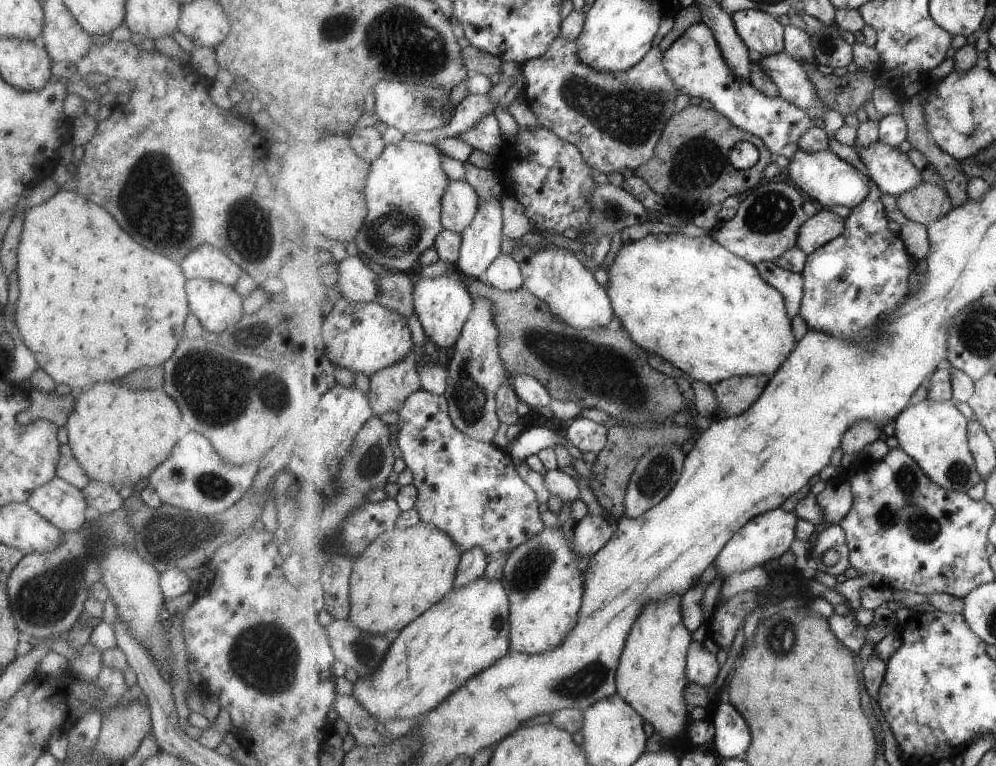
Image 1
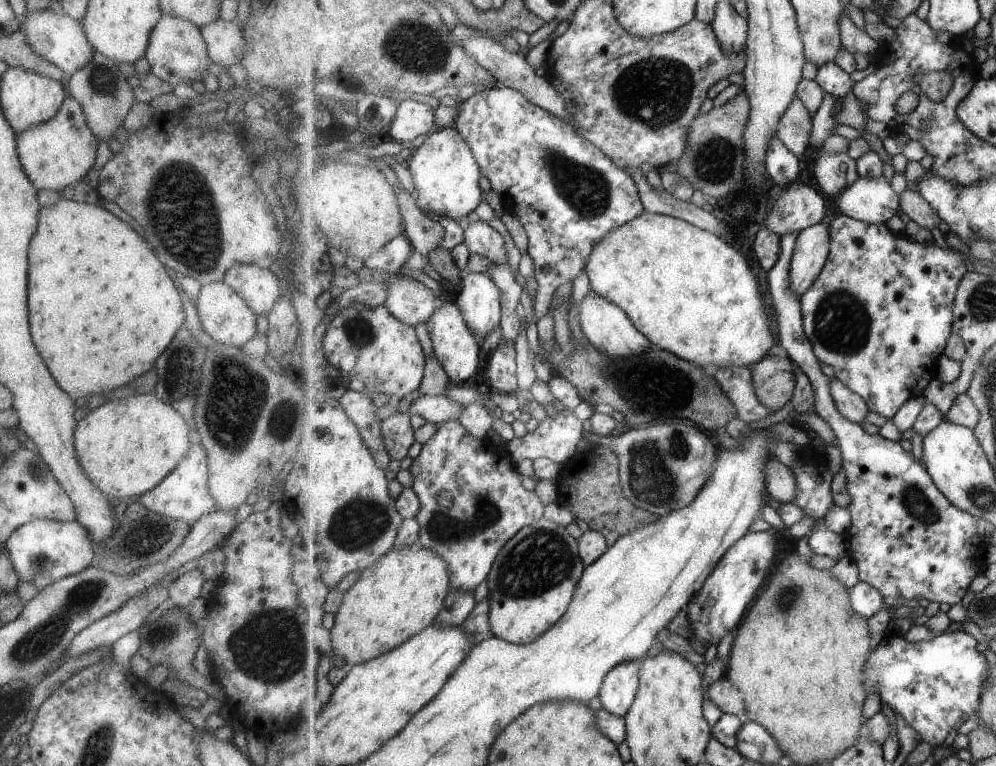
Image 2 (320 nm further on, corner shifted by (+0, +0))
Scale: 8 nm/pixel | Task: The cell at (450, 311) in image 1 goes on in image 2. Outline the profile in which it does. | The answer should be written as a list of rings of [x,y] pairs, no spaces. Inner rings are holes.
[[[443,300],[433,317],[427,323],[434,356],[441,361],[445,372],[452,383],[468,384],[474,381],[474,376],[479,370],[479,355],[481,356],[481,342],[475,332],[469,328],[467,320],[457,302]]]

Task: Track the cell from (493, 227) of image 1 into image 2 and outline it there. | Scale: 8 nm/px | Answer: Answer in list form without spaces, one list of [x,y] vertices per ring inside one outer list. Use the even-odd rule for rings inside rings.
[[[467,271],[457,305],[482,343],[502,322],[501,288],[486,273]]]

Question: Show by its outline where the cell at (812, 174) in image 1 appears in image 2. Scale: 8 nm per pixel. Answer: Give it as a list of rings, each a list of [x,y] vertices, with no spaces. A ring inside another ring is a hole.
[[[859,177],[835,199],[840,212],[869,224],[881,224],[901,214],[900,194],[884,177]]]

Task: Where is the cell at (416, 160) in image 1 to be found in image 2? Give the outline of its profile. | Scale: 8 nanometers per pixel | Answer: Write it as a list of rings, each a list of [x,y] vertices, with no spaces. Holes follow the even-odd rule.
[[[456,127],[442,128],[421,139],[414,149],[414,155],[407,161],[405,168],[411,173],[413,192],[417,193],[416,206],[430,214],[453,218],[457,222],[474,215],[477,206],[483,204],[483,174],[471,148],[461,138],[460,131]]]

